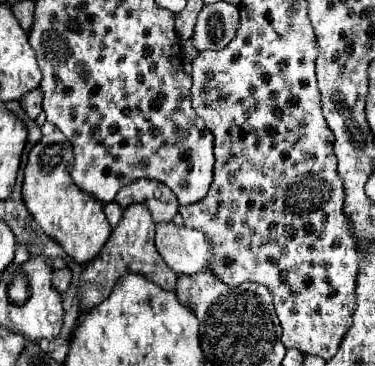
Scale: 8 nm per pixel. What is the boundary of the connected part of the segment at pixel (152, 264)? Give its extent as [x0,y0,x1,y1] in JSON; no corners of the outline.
[80,204,176,310]

